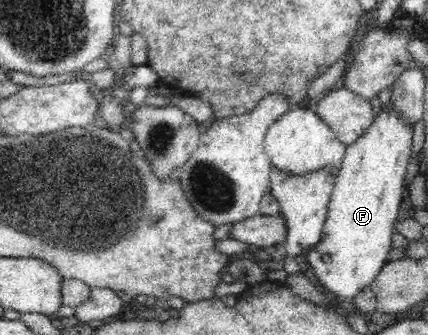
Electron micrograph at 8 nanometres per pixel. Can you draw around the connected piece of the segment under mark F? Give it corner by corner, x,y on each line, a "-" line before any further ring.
391,104
375,117
374,123
364,132
364,136
346,146
346,157
335,177
329,199
322,237
313,248
308,249
306,255
316,281
342,303
353,303
353,299
360,292
370,288
384,264
389,261
388,254
394,248
396,217
404,193
404,176
411,160
412,137
412,130
402,122

